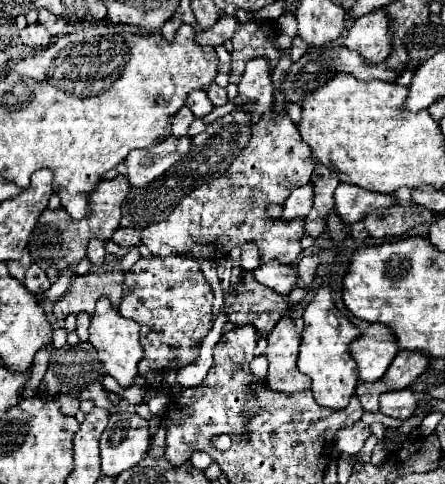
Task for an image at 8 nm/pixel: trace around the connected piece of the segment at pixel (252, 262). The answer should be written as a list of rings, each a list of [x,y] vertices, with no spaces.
[[[248,241],[242,245],[242,255],[240,255],[240,265],[246,271],[254,271],[258,265],[262,263],[260,255],[258,255],[258,247],[254,241]]]

